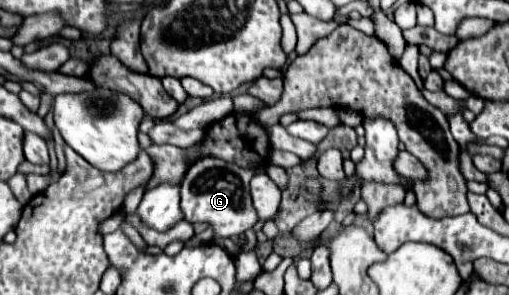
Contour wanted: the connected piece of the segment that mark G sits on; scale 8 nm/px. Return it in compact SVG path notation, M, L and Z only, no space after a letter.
M217 158L197 160L181 182L181 210L185 212L187 222L209 224L213 228L213 238L217 240L227 240L251 230L259 222L259 216L251 202L249 180L259 172L265 172L265 166L247 170Z

